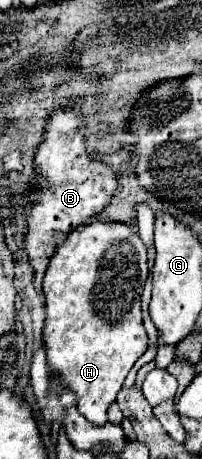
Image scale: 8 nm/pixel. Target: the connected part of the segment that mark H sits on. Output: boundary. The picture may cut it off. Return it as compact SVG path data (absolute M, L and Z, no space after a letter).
M93 221L73 229L57 247L43 279L47 317L43 325L43 343L47 365L63 387L77 395L77 411L97 427L107 423L107 409L135 361L147 351L147 333L141 317L141 293L147 279L147 249L135 227L125 223Z

